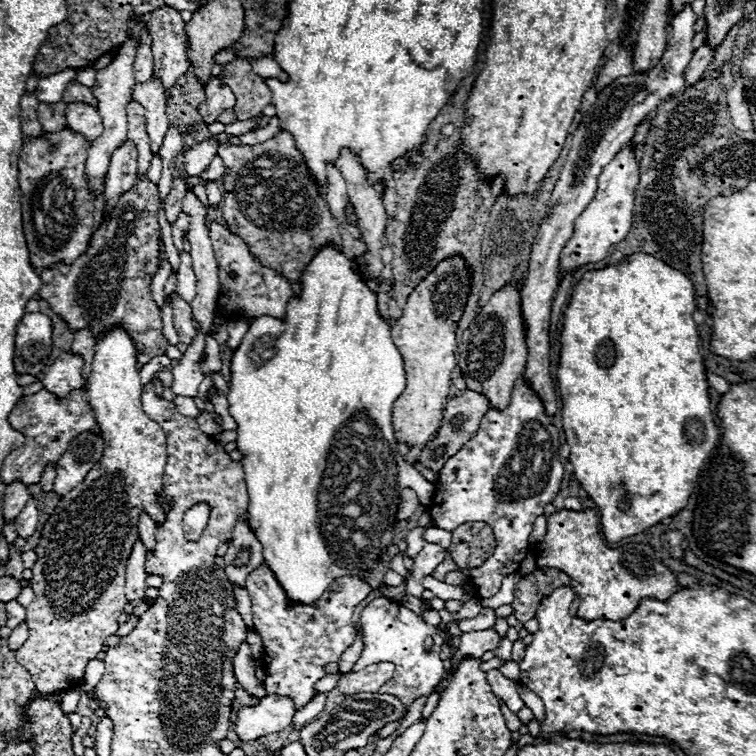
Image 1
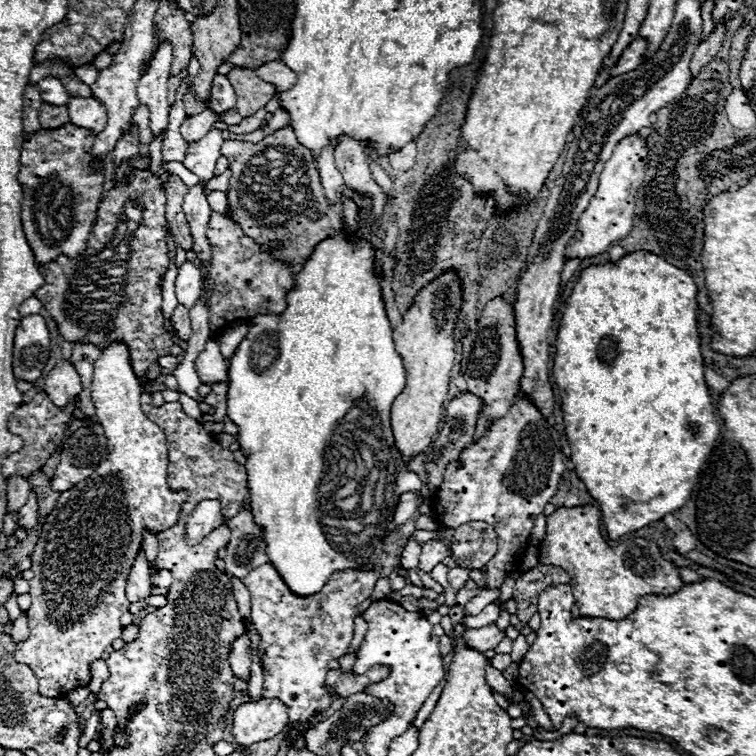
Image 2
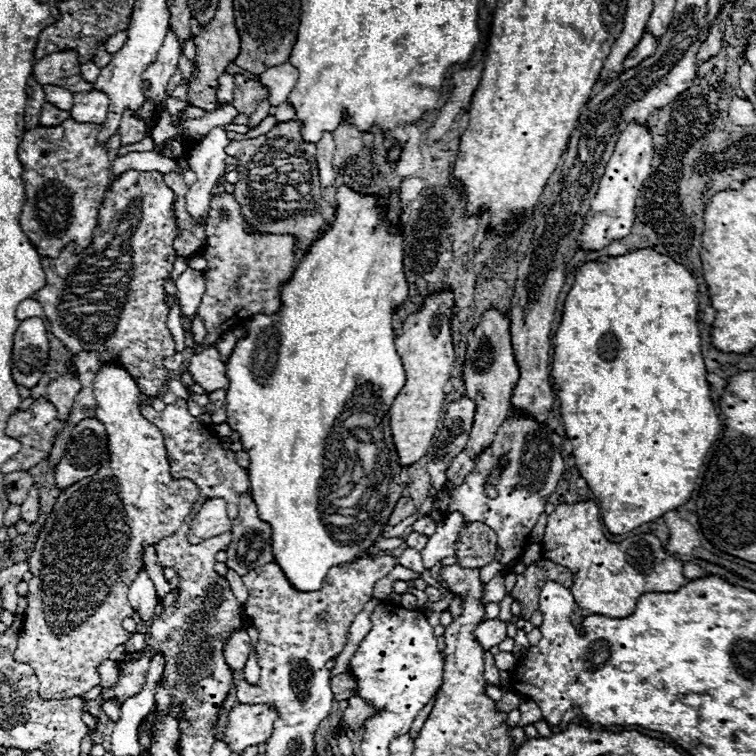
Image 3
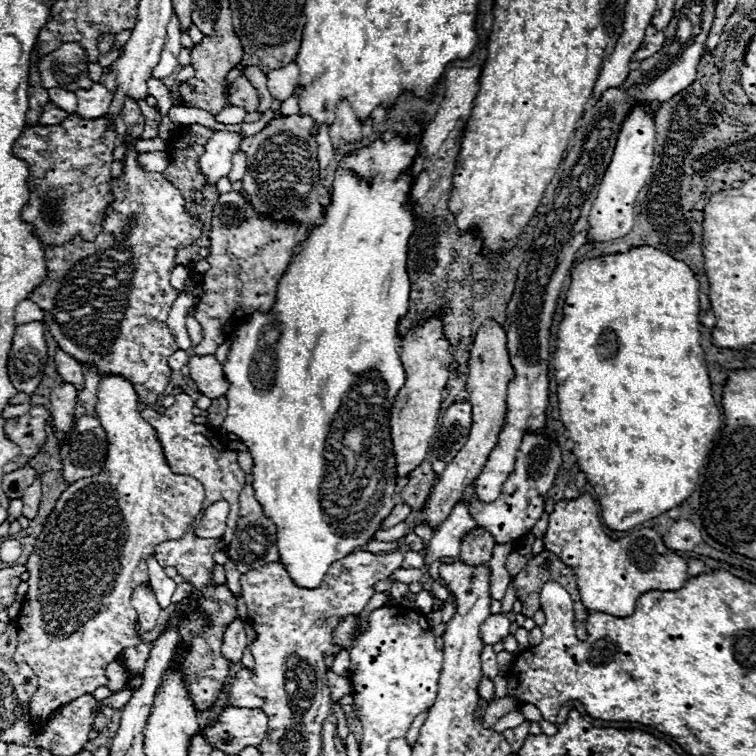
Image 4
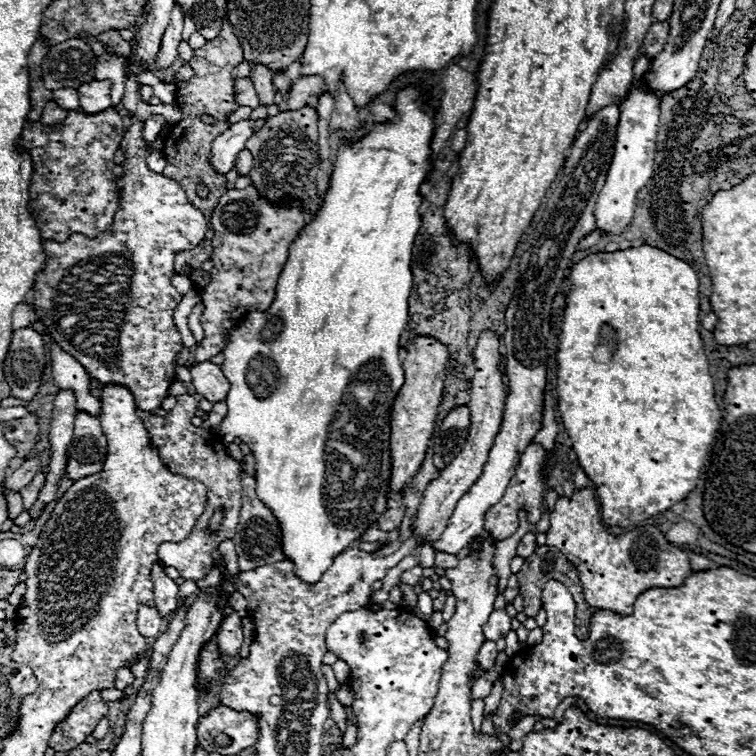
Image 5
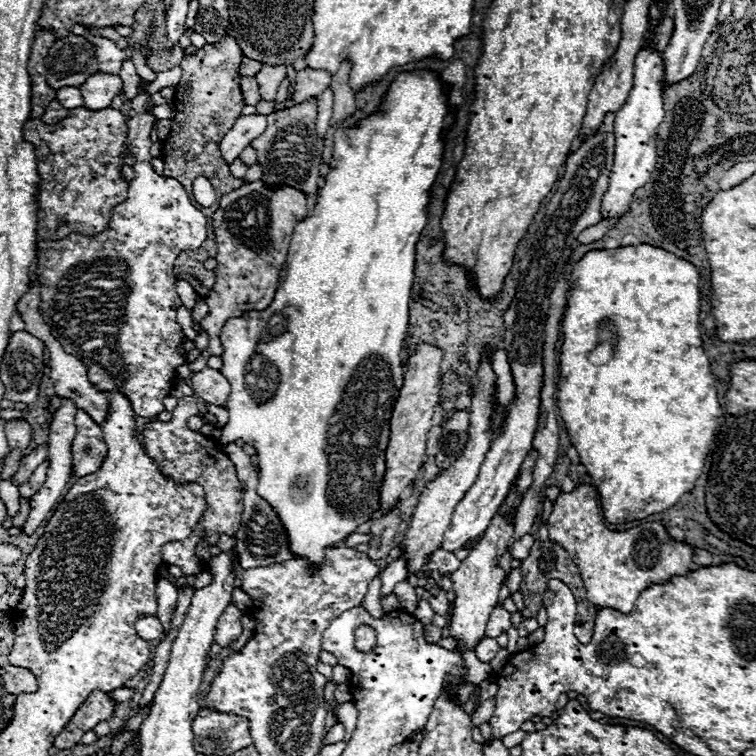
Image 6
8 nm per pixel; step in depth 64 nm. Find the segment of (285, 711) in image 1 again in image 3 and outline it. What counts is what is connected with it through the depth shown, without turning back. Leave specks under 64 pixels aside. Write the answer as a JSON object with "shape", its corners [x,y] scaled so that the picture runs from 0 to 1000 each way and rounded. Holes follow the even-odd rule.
{"shape":[[[315,931],[302,942],[302,958],[294,971],[294,981],[312,997],[325,987],[352,981],[360,971],[360,955],[365,942],[354,931]]]}

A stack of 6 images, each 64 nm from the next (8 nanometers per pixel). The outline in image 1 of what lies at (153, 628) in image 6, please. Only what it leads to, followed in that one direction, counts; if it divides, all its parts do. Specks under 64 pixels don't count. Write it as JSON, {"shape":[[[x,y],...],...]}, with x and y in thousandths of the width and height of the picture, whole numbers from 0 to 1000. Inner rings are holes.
{"shape":[[[180,714],[180,722],[169,738],[169,749],[167,749],[167,791],[172,796],[177,794],[190,794],[193,788],[193,754],[190,754],[190,743],[193,743],[193,725],[185,714]]]}

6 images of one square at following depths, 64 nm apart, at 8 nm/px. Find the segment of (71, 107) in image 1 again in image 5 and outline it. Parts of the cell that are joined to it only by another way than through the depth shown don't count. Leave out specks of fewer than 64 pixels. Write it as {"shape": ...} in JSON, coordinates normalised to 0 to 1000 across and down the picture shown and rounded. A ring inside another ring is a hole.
{"shape":[[[122,106],[114,114],[103,116],[106,143],[116,151],[130,151],[148,140],[146,135],[146,106]]]}

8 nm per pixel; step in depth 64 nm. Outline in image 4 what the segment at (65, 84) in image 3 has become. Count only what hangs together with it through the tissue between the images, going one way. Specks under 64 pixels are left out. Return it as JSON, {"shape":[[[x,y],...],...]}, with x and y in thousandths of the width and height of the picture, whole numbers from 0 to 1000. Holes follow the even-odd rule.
{"shape":[[[87,56],[71,66],[71,71],[61,71],[50,82],[50,93],[56,101],[56,114],[61,116],[85,116],[101,122],[103,116],[119,116],[124,111],[116,101],[114,66],[101,56]]]}

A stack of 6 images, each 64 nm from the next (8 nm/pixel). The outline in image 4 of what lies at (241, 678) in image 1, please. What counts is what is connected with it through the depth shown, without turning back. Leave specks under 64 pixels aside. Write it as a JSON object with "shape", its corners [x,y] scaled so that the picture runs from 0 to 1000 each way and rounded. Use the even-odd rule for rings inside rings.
{"shape":[[[312,817],[310,823],[304,823],[304,828],[299,831],[299,839],[294,844],[294,865],[304,876],[317,876],[320,860],[325,854],[328,854],[328,847],[325,847],[325,836],[323,836],[323,823],[317,817]]]}

